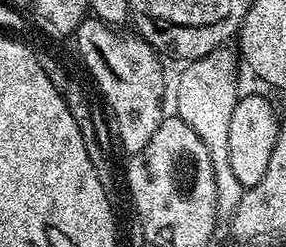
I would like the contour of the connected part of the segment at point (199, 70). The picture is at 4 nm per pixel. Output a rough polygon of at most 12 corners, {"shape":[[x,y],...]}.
{"shape":[[235,50],[189,62],[176,116],[208,147],[218,219],[244,187],[228,160],[228,119],[240,96]]}

